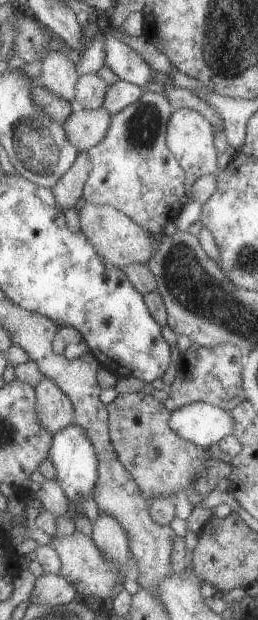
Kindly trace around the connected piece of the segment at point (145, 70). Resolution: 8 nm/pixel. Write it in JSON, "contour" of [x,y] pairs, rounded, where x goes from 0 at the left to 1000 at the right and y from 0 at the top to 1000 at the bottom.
{"contour":[[[399,44],[403,58],[403,106],[422,110],[461,129],[504,135],[566,139],[597,129],[597,113],[550,97],[496,73],[450,65],[426,48]]]}

